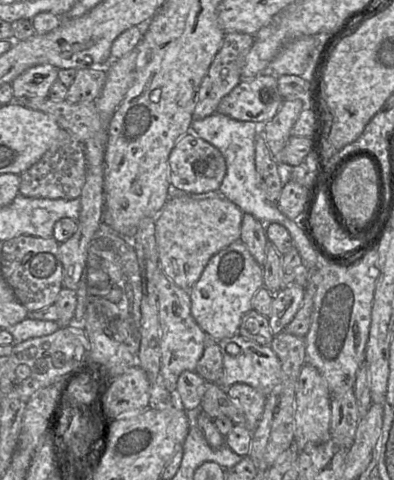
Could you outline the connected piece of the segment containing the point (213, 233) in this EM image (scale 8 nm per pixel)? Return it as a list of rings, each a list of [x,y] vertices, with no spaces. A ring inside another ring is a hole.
[[[219,190],[217,192],[208,192],[203,194],[178,194],[168,198],[164,207],[155,218],[155,237],[158,248],[160,269],[176,286],[180,287],[183,290],[189,291],[201,277],[210,258],[215,254],[217,254],[218,252],[220,252],[221,250],[223,250],[224,248],[228,247],[233,242],[240,240],[241,222],[243,214],[244,213],[239,209],[239,207],[237,207],[230,200],[223,197],[219,193]]]

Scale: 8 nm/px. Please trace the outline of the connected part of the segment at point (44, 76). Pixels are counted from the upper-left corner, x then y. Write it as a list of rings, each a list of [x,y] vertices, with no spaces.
[[[51,64],[33,66],[12,82],[14,100],[48,97],[51,85],[58,79],[58,68]]]

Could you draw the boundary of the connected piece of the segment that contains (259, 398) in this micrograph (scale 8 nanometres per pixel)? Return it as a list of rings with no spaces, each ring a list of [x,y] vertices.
[[[235,383],[225,391],[232,401],[241,406],[247,419],[245,427],[253,431],[262,417],[267,396],[243,383]]]

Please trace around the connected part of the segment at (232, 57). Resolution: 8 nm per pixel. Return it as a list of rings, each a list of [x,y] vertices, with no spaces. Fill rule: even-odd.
[[[225,33],[222,45],[201,82],[193,120],[203,119],[217,112],[222,98],[242,80],[241,71],[253,44],[253,35]]]

